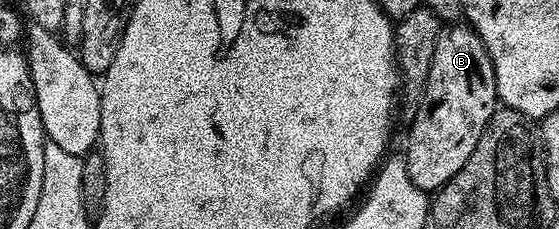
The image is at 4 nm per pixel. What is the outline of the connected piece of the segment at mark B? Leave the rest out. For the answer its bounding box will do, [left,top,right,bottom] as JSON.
[407,21,497,193]

